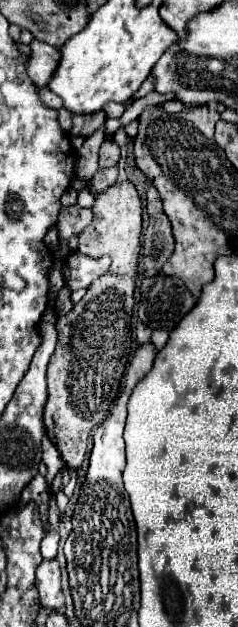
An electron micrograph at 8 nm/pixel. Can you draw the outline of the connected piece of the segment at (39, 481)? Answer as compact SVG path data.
M35 475L31 479L31 483L23 489L21 493L21 505L35 501L39 505L39 511L43 515L43 523L47 523L45 519L45 511L47 511L47 503L49 503L49 493L47 493L47 485L45 485L45 477L43 475Z

